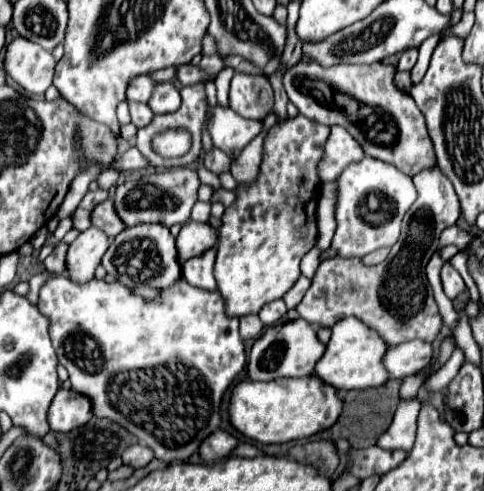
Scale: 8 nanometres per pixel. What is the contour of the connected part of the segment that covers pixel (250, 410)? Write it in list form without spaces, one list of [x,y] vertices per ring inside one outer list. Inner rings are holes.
[[[315,374],[307,378],[277,378],[271,382],[243,380],[233,390],[229,418],[231,424],[247,438],[263,444],[283,444],[329,430],[343,408],[339,398],[339,392],[331,390],[331,386],[323,386]]]

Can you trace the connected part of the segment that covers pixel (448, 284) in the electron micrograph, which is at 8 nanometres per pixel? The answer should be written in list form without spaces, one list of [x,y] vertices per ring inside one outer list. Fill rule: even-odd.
[[[445,262],[443,268],[441,268],[441,282],[443,282],[445,294],[447,294],[451,300],[455,300],[455,298],[461,294],[461,290],[465,288],[463,278],[459,276],[459,272],[457,272],[449,262]]]

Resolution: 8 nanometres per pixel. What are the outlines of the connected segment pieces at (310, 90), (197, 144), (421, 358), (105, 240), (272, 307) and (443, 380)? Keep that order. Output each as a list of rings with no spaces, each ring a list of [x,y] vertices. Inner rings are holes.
[[[301,56],[293,68],[283,72],[281,80],[289,100],[303,116],[325,126],[343,126],[367,156],[381,158],[383,162],[397,166],[407,176],[415,176],[437,160],[425,118],[413,98],[395,86],[395,72],[395,66],[383,62],[319,66],[313,58]]]
[[[197,82],[195,86],[183,86],[183,88],[181,88],[181,96],[183,96],[183,104],[181,104],[181,108],[179,108],[177,112],[173,112],[173,114],[165,114],[165,116],[155,116],[155,118],[151,120],[151,124],[145,126],[143,130],[139,130],[139,134],[137,134],[137,148],[139,148],[139,152],[147,158],[149,166],[155,168],[155,170],[177,168],[177,166],[193,166],[193,164],[201,158],[201,150],[203,150],[203,148],[201,148],[201,130],[203,130],[203,120],[205,120],[205,114],[207,114],[205,84],[203,84],[203,82]],[[179,126],[187,128],[187,130],[193,134],[193,146],[191,146],[191,150],[189,150],[185,156],[181,156],[181,158],[171,158],[171,160],[165,160],[165,158],[157,156],[157,154],[151,150],[151,138],[153,138],[157,132],[161,132],[161,130],[167,130],[167,128],[179,128]]]
[[[403,342],[399,346],[391,346],[383,358],[383,364],[391,378],[405,378],[411,374],[419,374],[433,362],[433,346],[429,342]]]
[[[97,228],[81,232],[75,238],[75,242],[69,244],[65,276],[79,284],[89,282],[91,276],[95,276],[95,270],[101,264],[101,258],[109,248],[109,244],[111,244],[109,236]]]
[[[275,300],[275,302],[269,302],[267,306],[263,306],[263,310],[259,312],[259,318],[261,318],[263,326],[271,326],[271,324],[275,324],[285,312],[287,312],[285,302],[283,302],[283,300]]]
[[[457,346],[455,350],[453,350],[453,354],[451,354],[451,358],[429,378],[429,382],[427,382],[427,386],[429,386],[429,390],[441,390],[441,388],[447,388],[449,386],[449,382],[455,378],[455,374],[459,372],[459,368],[463,366],[463,362],[465,362],[465,352]]]

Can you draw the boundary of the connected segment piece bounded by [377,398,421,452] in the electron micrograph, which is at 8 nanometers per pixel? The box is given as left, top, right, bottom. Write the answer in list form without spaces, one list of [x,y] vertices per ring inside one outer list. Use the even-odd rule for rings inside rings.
[[[417,398],[401,400],[397,406],[397,412],[393,416],[391,426],[383,436],[379,436],[377,446],[383,450],[405,450],[409,452],[415,442],[415,428],[417,428],[417,414],[419,414],[421,402]]]

